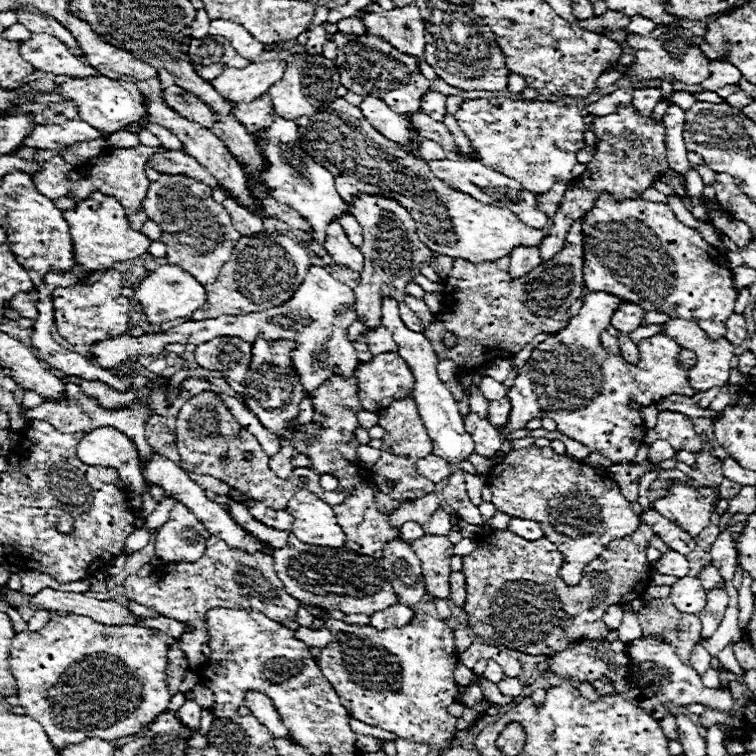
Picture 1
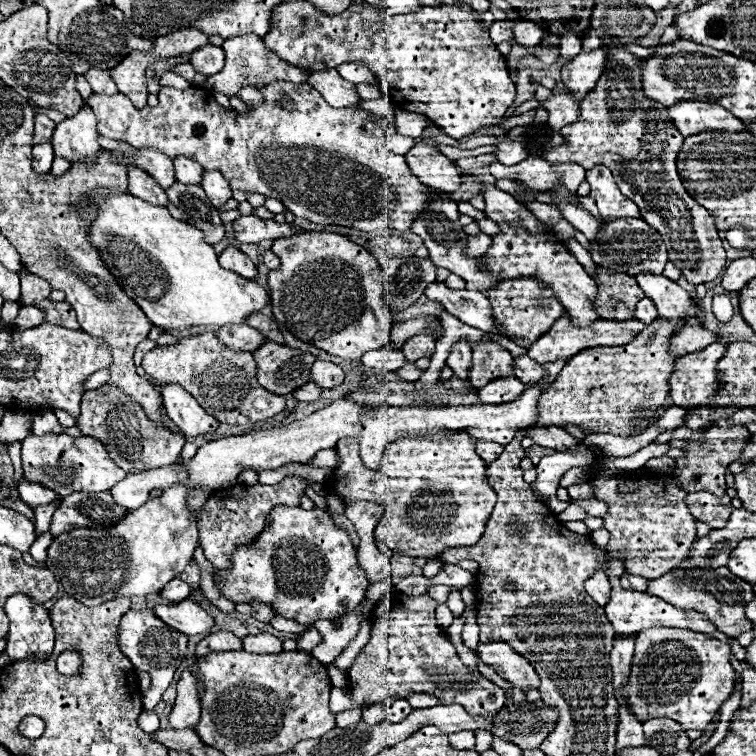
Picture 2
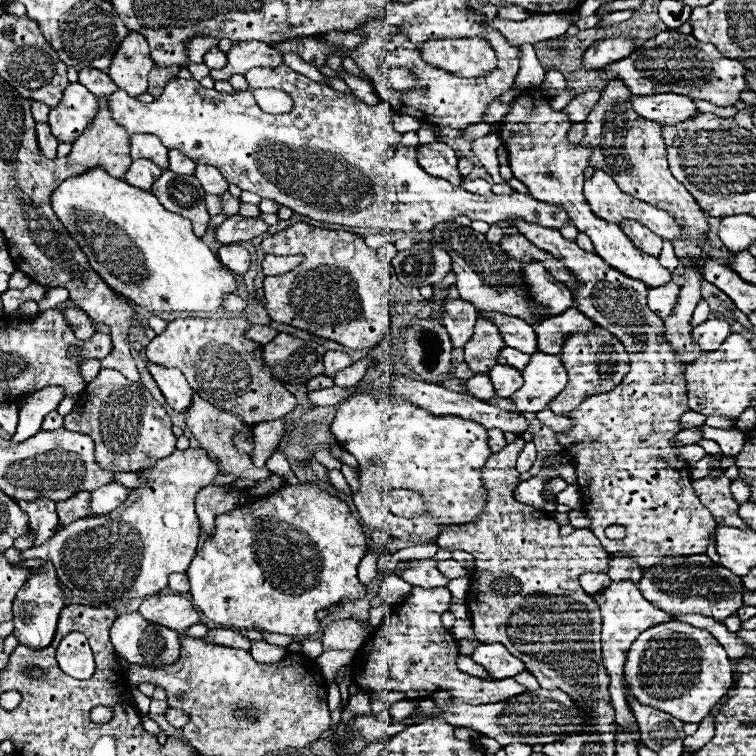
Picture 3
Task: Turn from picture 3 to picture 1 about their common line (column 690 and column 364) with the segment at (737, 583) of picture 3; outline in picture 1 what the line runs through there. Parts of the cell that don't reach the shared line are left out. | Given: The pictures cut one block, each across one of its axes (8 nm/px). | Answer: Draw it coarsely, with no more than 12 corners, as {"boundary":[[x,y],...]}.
{"boundary":[[348,548],[274,550],[288,594],[344,614],[398,596],[378,560]]}

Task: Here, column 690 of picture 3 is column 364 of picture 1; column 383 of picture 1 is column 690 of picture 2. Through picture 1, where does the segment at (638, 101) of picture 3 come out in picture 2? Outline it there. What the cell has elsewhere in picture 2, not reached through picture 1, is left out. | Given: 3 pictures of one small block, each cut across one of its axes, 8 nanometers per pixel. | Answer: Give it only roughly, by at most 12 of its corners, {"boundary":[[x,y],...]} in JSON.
{"boundary":[[708,102],[668,106],[684,134],[744,132],[726,108]]}

